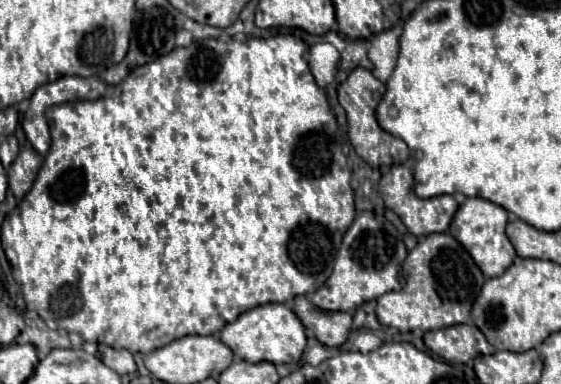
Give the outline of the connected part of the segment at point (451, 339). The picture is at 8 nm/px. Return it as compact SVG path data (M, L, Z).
M467 324L427 331L423 341L433 355L439 355L449 363L467 363L475 357L493 353L493 347L483 333Z

